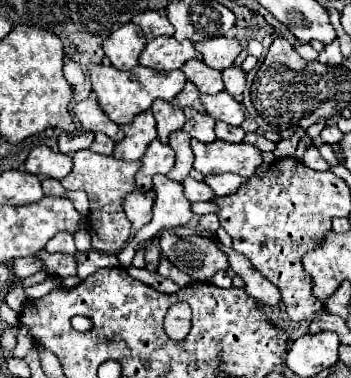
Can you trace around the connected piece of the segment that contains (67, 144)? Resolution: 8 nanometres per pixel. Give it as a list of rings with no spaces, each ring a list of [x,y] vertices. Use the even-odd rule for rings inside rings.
[[[63,132],[59,136],[59,150],[63,154],[73,154],[77,150],[89,148],[93,142],[93,132],[81,132],[81,134],[67,134]]]

